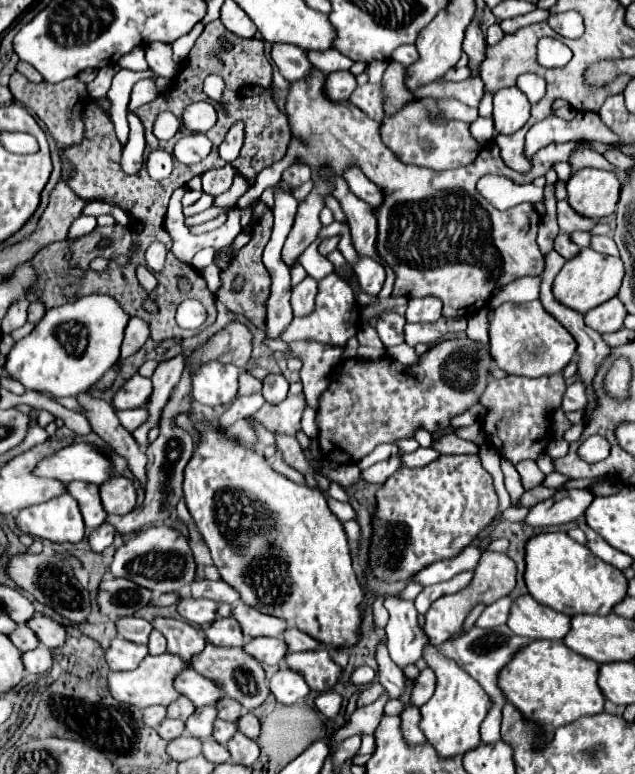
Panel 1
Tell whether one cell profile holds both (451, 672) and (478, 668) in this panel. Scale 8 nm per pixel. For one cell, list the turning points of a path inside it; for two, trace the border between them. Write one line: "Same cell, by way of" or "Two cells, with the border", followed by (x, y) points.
Two cells, with the border (435, 646), (435, 650), (439, 654), (458, 662), (458, 665), (478, 681), (482, 689), (490, 697), (492, 707), (489, 708), (486, 718), (482, 723)

